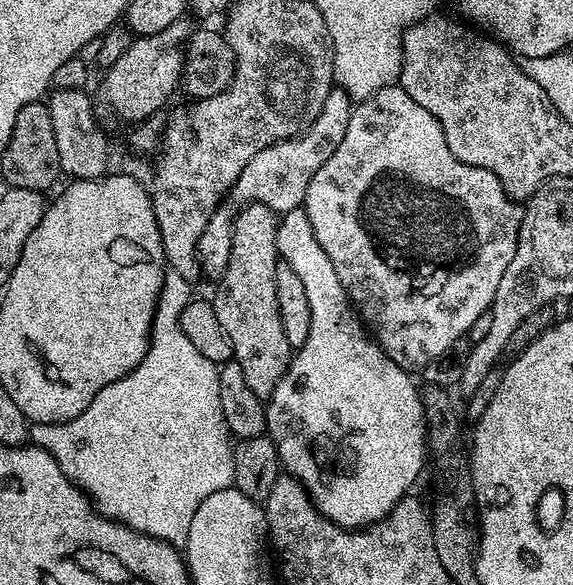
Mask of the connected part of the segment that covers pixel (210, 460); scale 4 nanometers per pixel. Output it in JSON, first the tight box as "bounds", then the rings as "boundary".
{"bounds":[30,269,234,545],"boundary":[[[171,269],[165,270],[162,289],[156,302],[156,316],[152,319],[152,338],[148,340],[148,352],[146,357],[142,357],[140,364],[129,375],[124,375],[118,381],[106,385],[106,389],[99,391],[94,397],[94,401],[90,401],[90,405],[86,405],[86,409],[82,409],[82,413],[78,417],[65,423],[33,423],[30,427],[31,442],[37,447],[46,449],[55,457],[58,465],[66,472],[69,479],[92,500],[99,514],[108,519],[115,519],[117,523],[125,523],[130,529],[141,531],[144,535],[161,539],[162,542],[173,545],[182,545],[188,539],[190,521],[194,521],[194,513],[198,513],[198,505],[202,505],[202,501],[206,501],[206,497],[210,497],[210,493],[218,493],[222,489],[233,486],[232,478],[234,477],[234,453],[232,452],[234,439],[226,425],[226,417],[222,413],[222,397],[218,397],[220,372],[217,364],[202,357],[202,353],[198,353],[194,341],[190,341],[190,337],[186,337],[186,333],[182,333],[180,318],[182,317],[182,309],[186,309],[188,302],[194,298],[192,287],[193,284],[186,277],[182,277],[182,273]]]}

